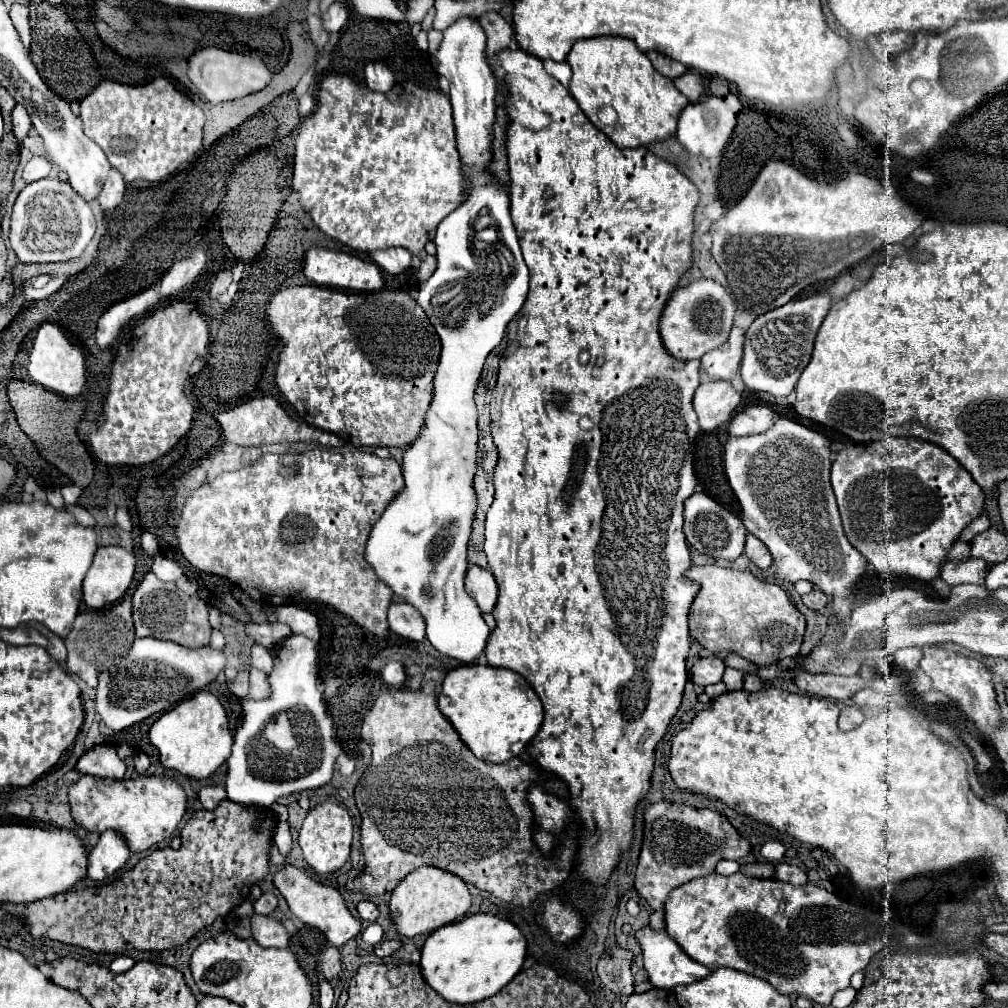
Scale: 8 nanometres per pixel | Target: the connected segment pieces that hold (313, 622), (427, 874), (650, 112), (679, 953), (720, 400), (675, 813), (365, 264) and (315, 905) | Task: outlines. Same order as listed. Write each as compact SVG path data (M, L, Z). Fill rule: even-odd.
M280 605L280 607L274 607L274 609L278 613L278 621L280 623L286 623L292 629L292 633L306 635L312 641L318 641L320 639L318 619L310 611L300 609L296 605Z
M420 867L404 877L402 883L392 891L392 899L388 903L392 919L398 925L398 933L406 937L414 937L420 933L432 933L438 927L454 923L466 915L470 909L470 891L462 879L456 875L438 869L438 867Z
M596 37L576 41L566 61L572 67L568 87L572 97L616 147L640 147L676 133L678 115L688 105L688 99L674 87L672 79L662 77L650 65L650 59L630 39Z
M644 925L644 927L636 929L636 941L642 949L644 967L648 971L650 983L654 987L670 989L670 987L676 987L676 985L688 985L688 983L694 983L694 981L698 981L698 979L702 979L710 973L708 967L704 967L700 963L694 963L664 929L654 929L650 925Z
M708 381L696 389L692 403L702 431L712 431L730 421L730 415L742 403L742 395L726 381Z
M658 801L644 811L644 841L636 869L636 891L656 911L664 909L668 893L696 877L704 877L714 871L720 859L740 861L750 853L750 843L738 835L738 831L726 823L724 815L716 809L696 809L682 803Z
M323 247L306 252L304 275L314 285L350 291L378 291L384 285L382 271L372 261Z
M284 867L282 871L278 871L274 875L274 885L284 895L290 911L306 925L320 929L334 947L342 947L348 939L354 939L360 933L362 923L350 915L342 895L334 887L326 887L326 885L310 879L310 875L306 871L298 869L298 867Z

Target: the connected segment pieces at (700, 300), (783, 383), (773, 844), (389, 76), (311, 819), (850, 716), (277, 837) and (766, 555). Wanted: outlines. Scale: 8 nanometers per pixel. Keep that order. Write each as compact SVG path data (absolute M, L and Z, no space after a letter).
M698 279L686 287L678 287L670 293L662 315L660 315L660 337L664 349L680 361L700 359L708 351L720 347L728 341L732 329L732 319L736 313L736 303L726 287L712 279Z
M822 291L806 299L790 301L778 309L772 309L754 319L746 331L744 357L740 367L740 377L750 391L764 391L770 395L788 395L804 367L812 357L812 347L816 333L832 307L832 295Z
M766 841L762 845L762 849L760 849L762 857L768 859L768 861L780 861L784 857L784 851L786 849L784 849L784 845L780 841Z
M368 63L364 67L364 81L376 93L386 93L394 85L394 73L382 63Z
M320 803L318 807L308 811L308 817L304 819L304 825L298 835L298 843L302 847L306 863L316 871L316 873L334 873L338 871L350 857L350 845L352 845L352 817L350 813L338 805L338 803Z
M846 705L840 713L840 729L844 729L844 731L858 727L862 721L864 721L864 713L856 705Z
M286 821L278 823L278 829L274 833L274 843L276 843L280 855L290 857L290 853L292 853L292 835L290 835L290 829L288 829Z
M752 533L746 535L746 555L748 555L748 559L750 559L754 565L758 565L760 569L768 569L768 567L772 565L772 555L770 555L770 551L768 551L766 545L764 545L758 537L754 537Z

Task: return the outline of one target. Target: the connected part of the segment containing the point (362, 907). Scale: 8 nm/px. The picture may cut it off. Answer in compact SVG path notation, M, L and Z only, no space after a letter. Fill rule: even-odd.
M362 900L357 905L360 919L374 922L379 916L378 907L371 900Z

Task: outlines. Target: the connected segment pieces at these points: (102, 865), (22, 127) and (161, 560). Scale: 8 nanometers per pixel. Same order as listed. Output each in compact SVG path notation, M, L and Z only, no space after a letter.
M108 829L106 833L100 835L98 845L90 851L88 879L102 881L114 875L118 869L124 867L128 857L130 857L130 849L126 849L126 841L122 841L118 833Z
M16 105L12 109L12 125L14 125L14 135L18 139L18 145L20 145L22 139L26 137L26 133L28 133L30 125L32 125L30 123L30 115L28 115L28 111L22 105Z
M156 555L154 557L152 571L162 581L178 581L182 577L182 569L178 567L178 563L172 561L172 559L168 559L168 557L164 557L164 555Z

